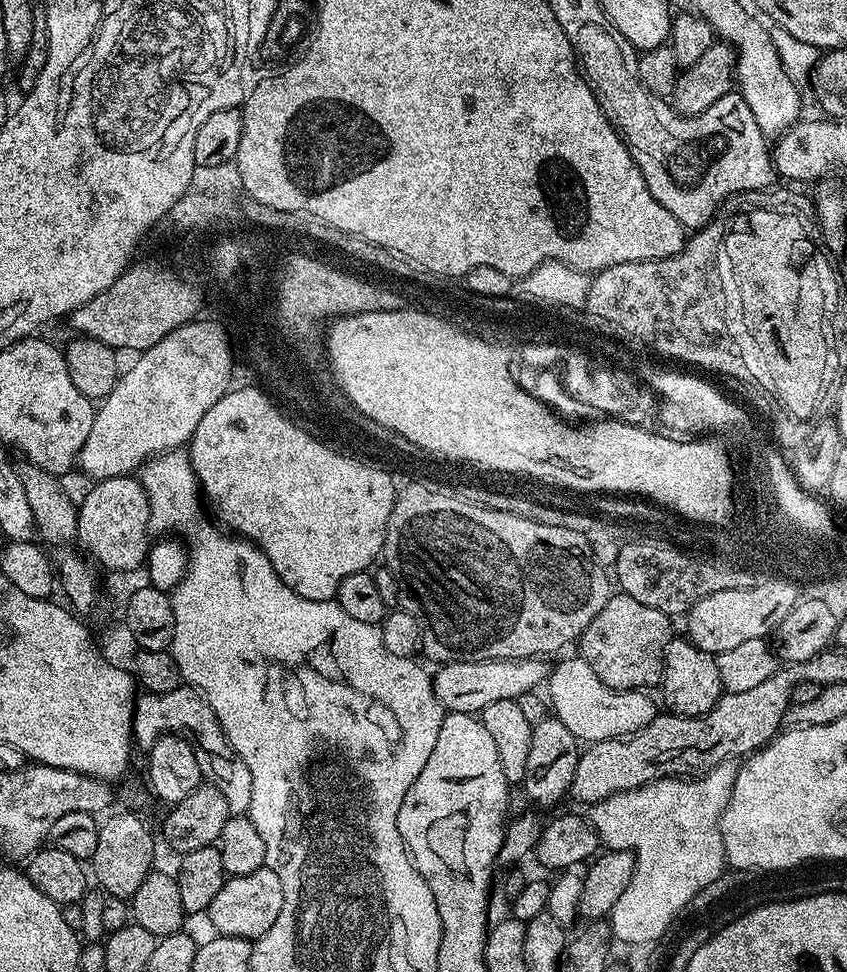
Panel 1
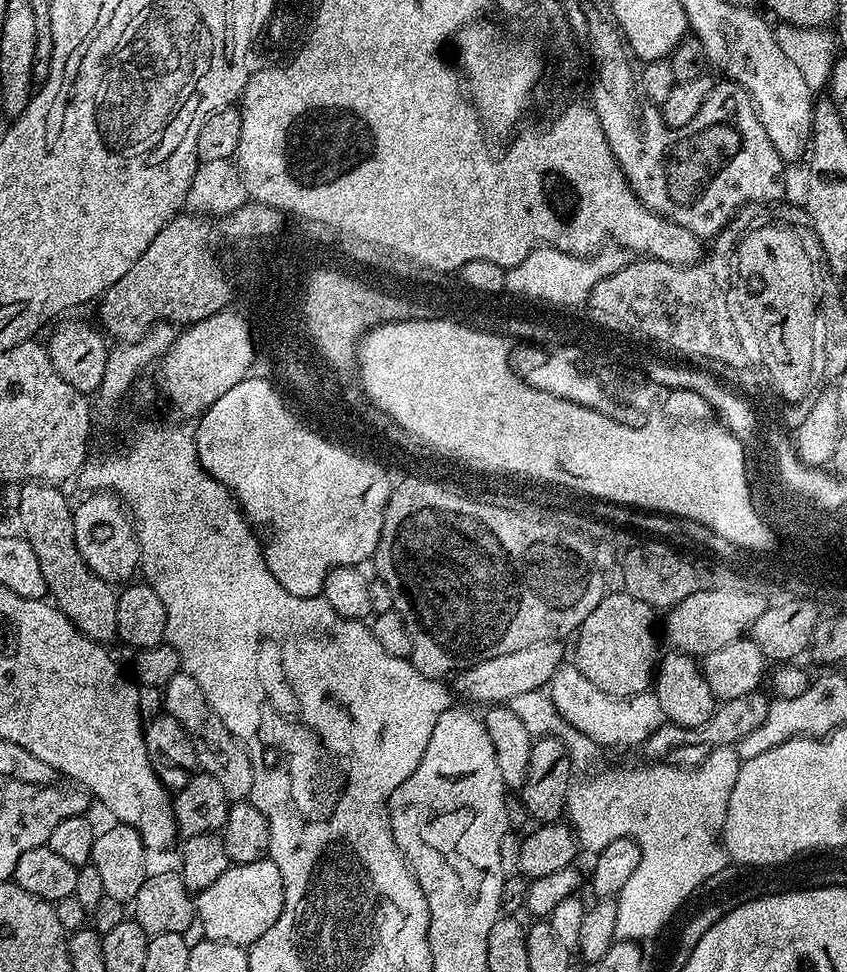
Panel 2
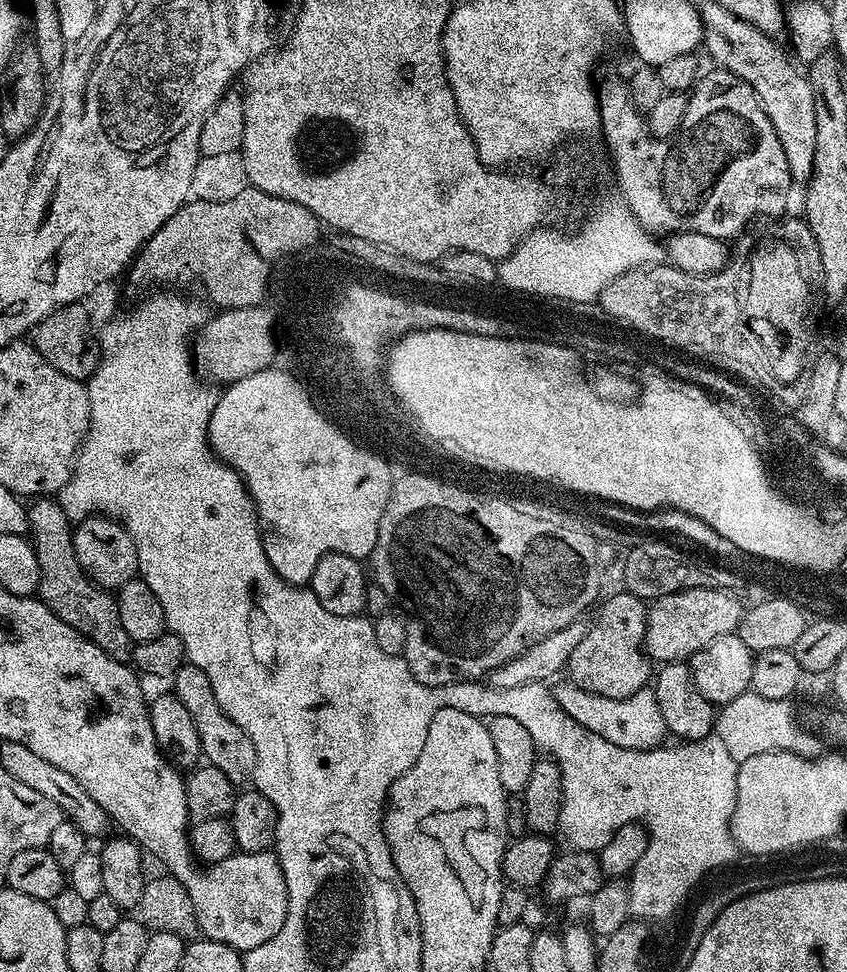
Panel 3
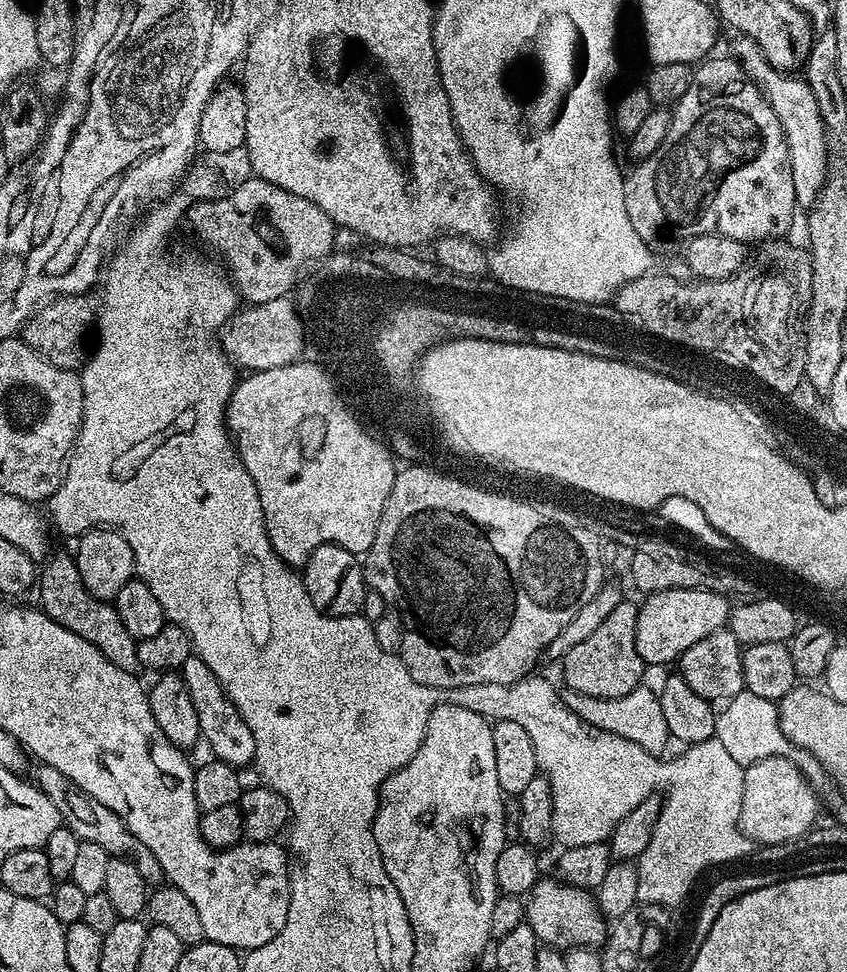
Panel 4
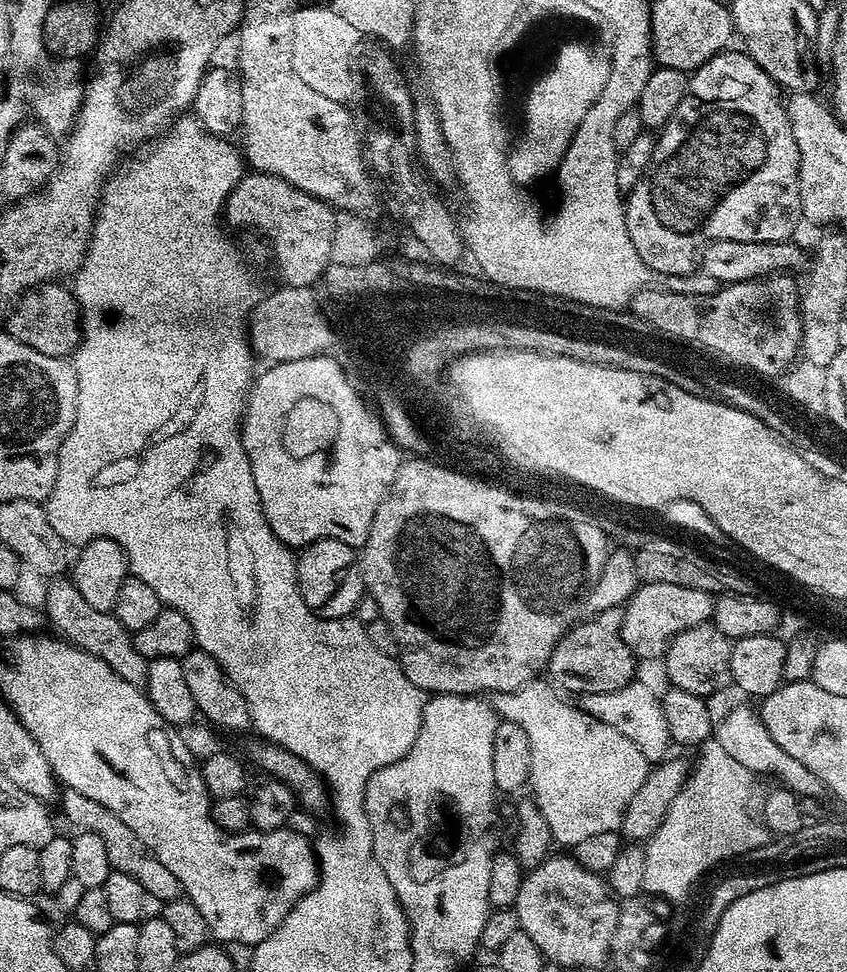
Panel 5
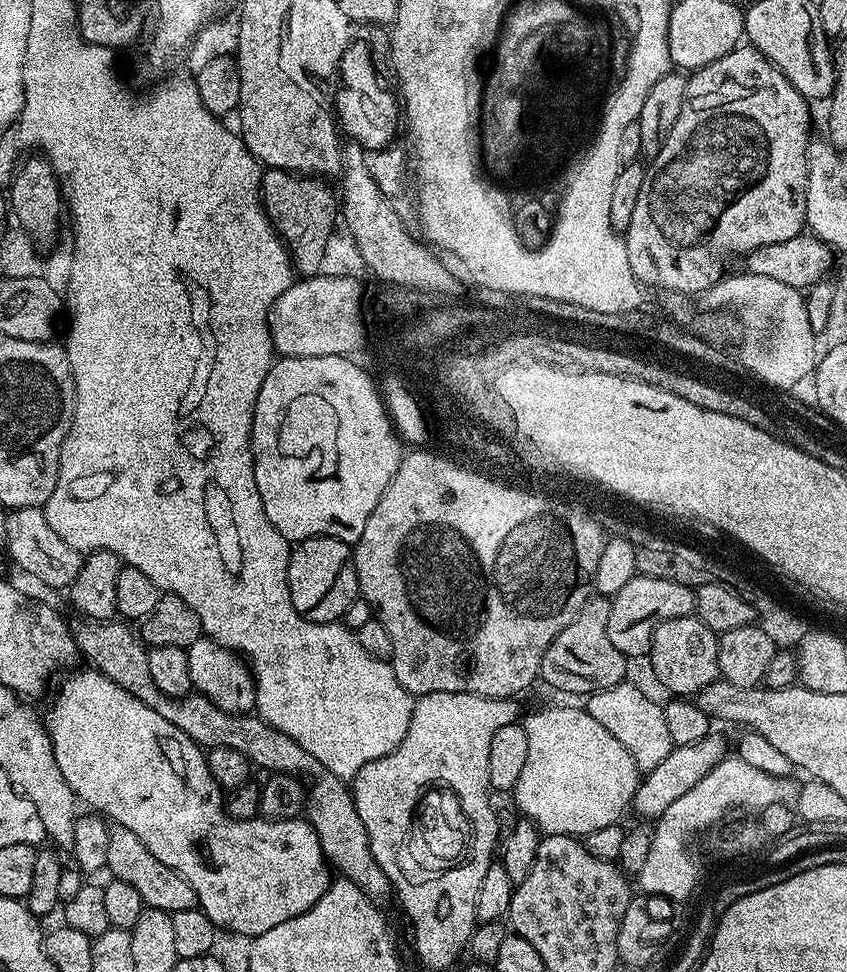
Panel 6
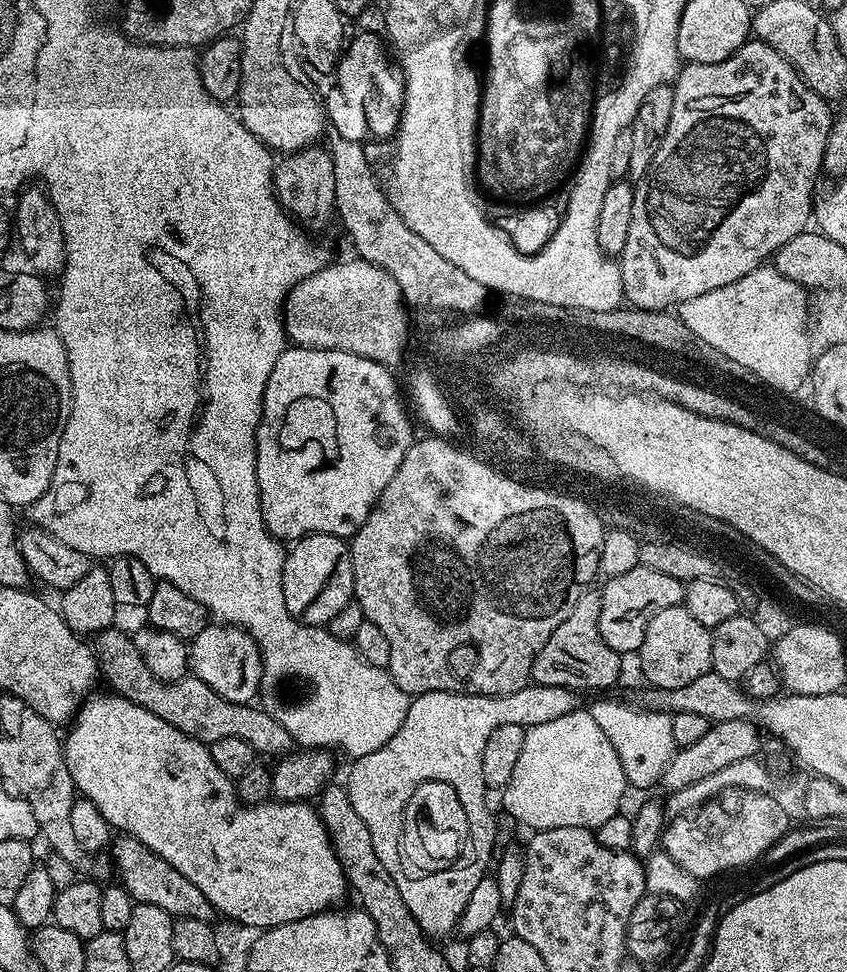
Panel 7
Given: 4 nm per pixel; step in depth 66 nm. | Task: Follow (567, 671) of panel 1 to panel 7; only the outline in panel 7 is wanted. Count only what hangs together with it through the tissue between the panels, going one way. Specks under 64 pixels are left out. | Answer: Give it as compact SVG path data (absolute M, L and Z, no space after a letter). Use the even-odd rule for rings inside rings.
M596 700L590 705L590 711L602 734L610 738L610 746L614 746L622 762L629 785L633 789L655 785L666 770L673 752L677 751L674 733L670 730L671 715L666 712L649 712L639 706L631 708L620 700Z

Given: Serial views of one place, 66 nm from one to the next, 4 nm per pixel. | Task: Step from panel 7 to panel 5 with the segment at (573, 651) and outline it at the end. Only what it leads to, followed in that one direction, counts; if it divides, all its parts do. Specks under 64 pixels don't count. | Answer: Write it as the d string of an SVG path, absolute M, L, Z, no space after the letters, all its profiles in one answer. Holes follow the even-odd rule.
M617 607L589 615L569 628L567 634L554 646L548 659L546 672L551 683L565 693L575 694L622 690L622 686L631 684L637 675L638 660L632 655L630 646L622 642L621 626L622 611Z

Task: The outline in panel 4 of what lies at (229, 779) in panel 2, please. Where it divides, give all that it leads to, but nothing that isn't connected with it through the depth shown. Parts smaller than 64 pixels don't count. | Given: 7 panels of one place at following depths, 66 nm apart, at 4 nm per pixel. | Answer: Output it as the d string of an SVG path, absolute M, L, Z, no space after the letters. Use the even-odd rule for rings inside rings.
M193 654L186 658L182 675L186 682L186 690L190 690L190 702L194 702L194 710L198 714L198 726L203 743L208 743L208 748L213 757L226 762L232 768L244 770L247 764L251 765L256 759L256 747L254 746L254 734L250 734L250 726L238 714L234 702L228 700L228 696L222 690L218 678L214 678L214 670L202 662Z

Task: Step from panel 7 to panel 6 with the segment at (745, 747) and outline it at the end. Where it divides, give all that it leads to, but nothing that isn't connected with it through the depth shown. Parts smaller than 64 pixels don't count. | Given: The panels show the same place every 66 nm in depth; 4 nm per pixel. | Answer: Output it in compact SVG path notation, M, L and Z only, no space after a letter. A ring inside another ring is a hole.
M716 730L709 731L706 738L690 746L673 746L670 754L666 754L666 758L662 758L662 762L658 762L654 770L643 773L630 805L631 811L636 811L641 821L656 822L668 813L670 806L674 806L678 798L682 798L682 794L692 792L694 786L698 786L698 782L702 782L702 778L706 778L706 774L710 774L710 770L714 770L714 766L718 766L718 762L722 762L729 752L727 742Z

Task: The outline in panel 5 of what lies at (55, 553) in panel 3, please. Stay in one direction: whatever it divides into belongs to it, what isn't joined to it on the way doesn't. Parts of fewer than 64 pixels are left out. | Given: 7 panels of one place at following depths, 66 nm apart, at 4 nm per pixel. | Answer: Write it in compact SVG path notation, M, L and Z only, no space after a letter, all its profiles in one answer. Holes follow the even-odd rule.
M52 578L47 581L48 589L44 592L44 604L42 612L48 620L57 628L59 633L68 643L75 648L81 648L86 654L94 654L94 658L102 658L118 678L130 682L138 689L143 689L148 682L148 660L138 650L134 650L134 642L130 639L128 629L118 622L118 618L112 612L94 610L82 594L78 594L78 586L70 578Z

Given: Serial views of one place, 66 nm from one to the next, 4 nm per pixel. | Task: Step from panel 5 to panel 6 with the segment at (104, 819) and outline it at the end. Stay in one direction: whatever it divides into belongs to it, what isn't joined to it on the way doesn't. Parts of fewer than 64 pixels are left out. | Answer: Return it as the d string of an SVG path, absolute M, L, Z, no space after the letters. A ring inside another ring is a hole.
M112 824L108 833L110 843L106 849L107 871L112 871L111 875L115 879L130 882L130 886L134 886L138 894L142 894L142 902L145 906L157 908L169 914L197 907L194 886L190 886L190 882L186 882L182 874L166 866L166 862L158 862L158 858L154 858L154 854L150 854L150 850L146 850L144 843L133 832L126 830L126 826Z

